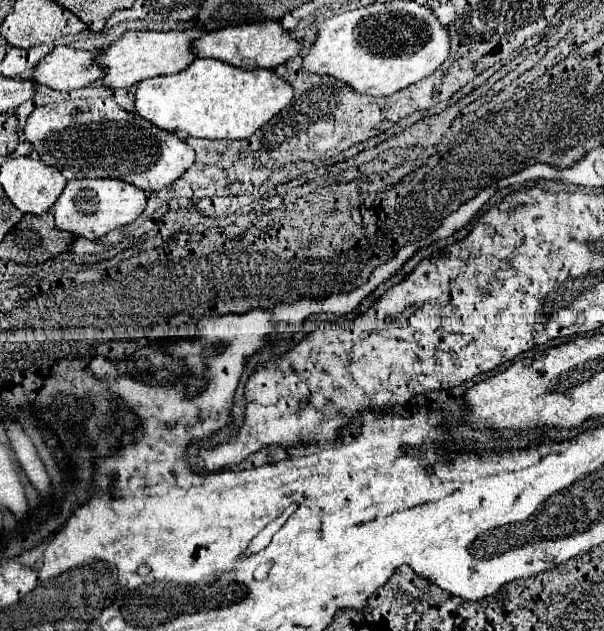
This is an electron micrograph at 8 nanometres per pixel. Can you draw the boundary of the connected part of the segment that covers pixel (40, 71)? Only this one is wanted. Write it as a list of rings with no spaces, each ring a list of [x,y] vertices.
[[[59,45],[35,65],[31,81],[59,91],[81,89],[97,81],[97,69],[89,59],[93,59],[93,53],[89,51]]]

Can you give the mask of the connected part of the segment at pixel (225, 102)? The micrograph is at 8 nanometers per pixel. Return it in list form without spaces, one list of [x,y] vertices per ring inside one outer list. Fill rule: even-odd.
[[[195,59],[189,67],[173,75],[145,79],[135,87],[135,113],[163,131],[183,131],[193,137],[207,139],[247,139],[261,125],[275,117],[293,99],[293,87],[277,77],[271,69],[235,69],[229,63],[213,59]]]

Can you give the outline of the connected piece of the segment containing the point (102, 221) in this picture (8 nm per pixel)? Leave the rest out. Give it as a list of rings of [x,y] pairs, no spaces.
[[[73,179],[53,205],[55,225],[85,239],[105,237],[109,231],[133,223],[147,207],[145,191],[119,179]]]

